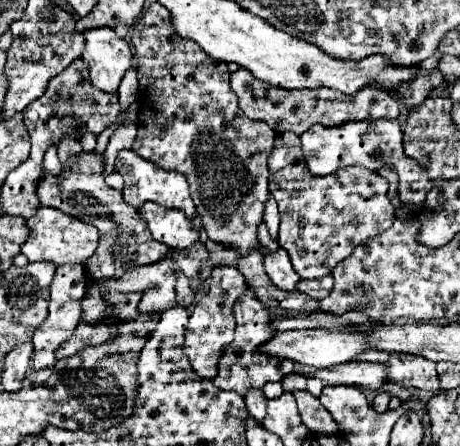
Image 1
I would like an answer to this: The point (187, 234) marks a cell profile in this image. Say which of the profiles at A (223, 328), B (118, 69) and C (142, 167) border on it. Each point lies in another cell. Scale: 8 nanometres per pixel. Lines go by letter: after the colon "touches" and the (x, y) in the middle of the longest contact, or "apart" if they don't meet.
A: apart
B: apart
C: touches (167, 207)

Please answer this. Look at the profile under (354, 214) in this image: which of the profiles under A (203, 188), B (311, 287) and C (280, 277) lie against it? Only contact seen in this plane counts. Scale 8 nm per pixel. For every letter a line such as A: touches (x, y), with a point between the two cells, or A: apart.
A: touches (268, 167)
B: touches (316, 278)
C: touches (291, 262)

